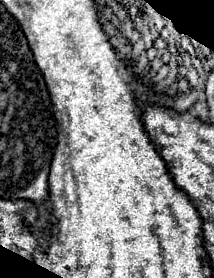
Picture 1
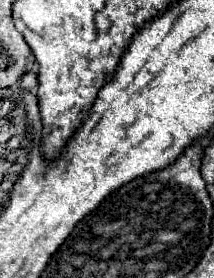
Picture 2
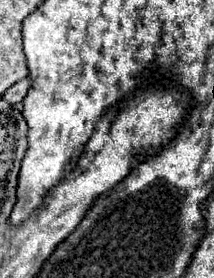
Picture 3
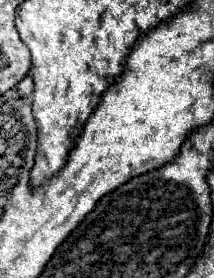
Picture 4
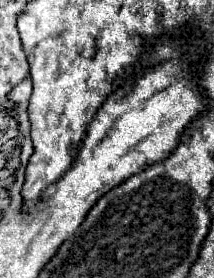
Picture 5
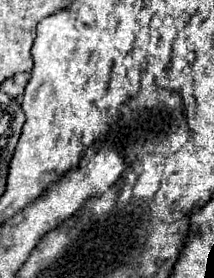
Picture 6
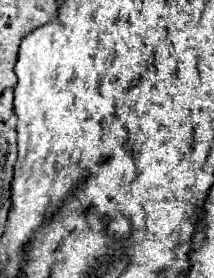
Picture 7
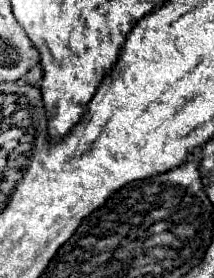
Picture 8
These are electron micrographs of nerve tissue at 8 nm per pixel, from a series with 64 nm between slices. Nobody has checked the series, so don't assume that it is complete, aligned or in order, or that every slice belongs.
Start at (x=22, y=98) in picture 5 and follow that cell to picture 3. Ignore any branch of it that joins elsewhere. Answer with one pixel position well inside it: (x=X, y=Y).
(x=17, y=94)

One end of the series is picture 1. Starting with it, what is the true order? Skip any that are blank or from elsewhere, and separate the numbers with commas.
1, 8, 2, 4, 5, 3, 6, 7

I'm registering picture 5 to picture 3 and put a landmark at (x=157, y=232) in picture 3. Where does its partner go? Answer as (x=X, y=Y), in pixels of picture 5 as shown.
(x=160, y=230)

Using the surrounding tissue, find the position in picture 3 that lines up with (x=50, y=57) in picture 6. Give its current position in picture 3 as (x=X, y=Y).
(x=40, y=66)

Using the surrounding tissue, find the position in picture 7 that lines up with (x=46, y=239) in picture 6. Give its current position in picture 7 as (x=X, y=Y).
(x=64, y=248)

